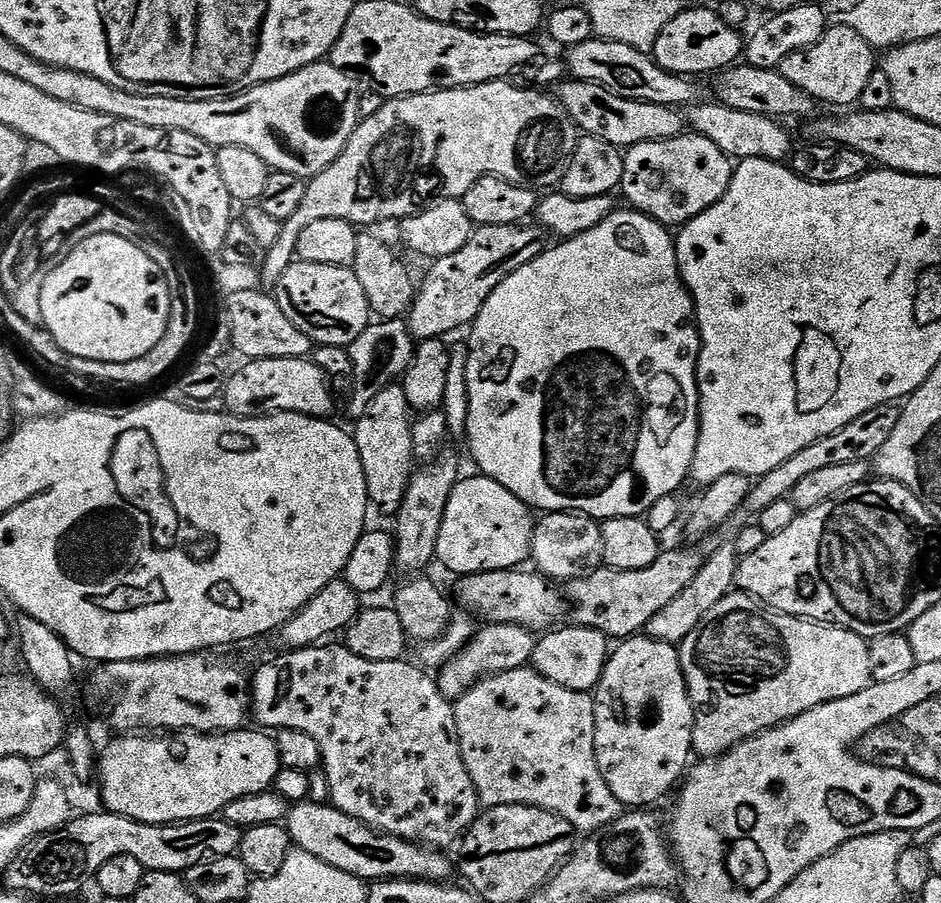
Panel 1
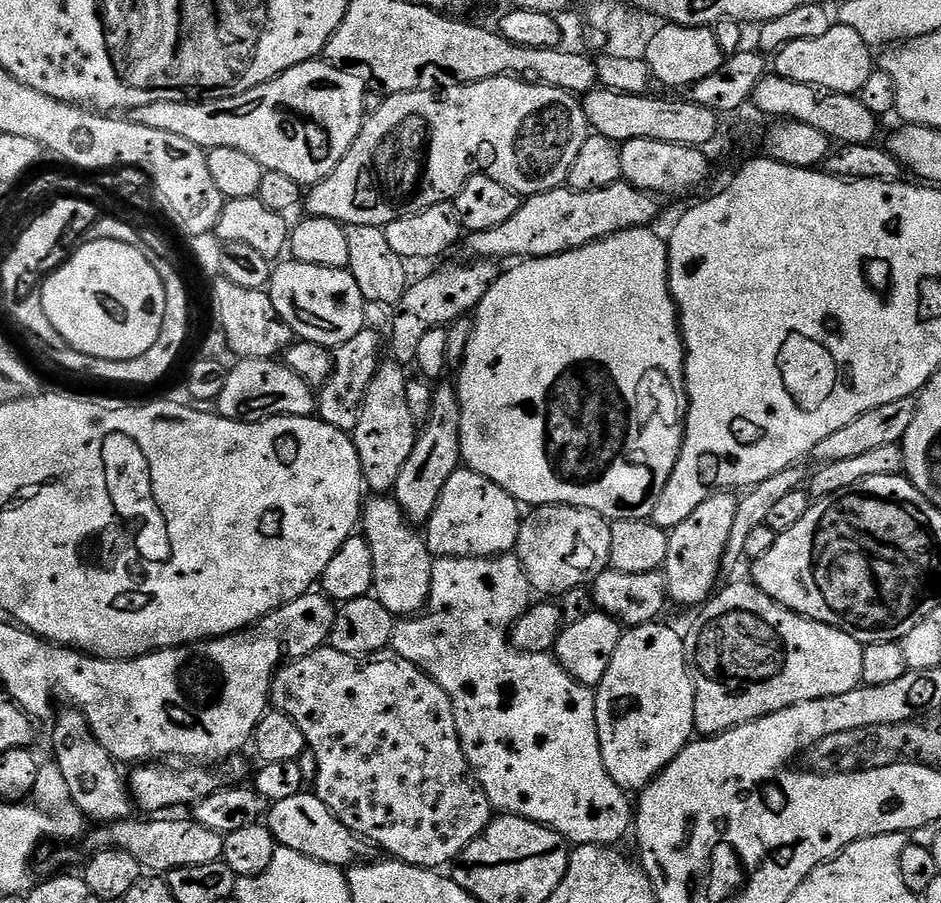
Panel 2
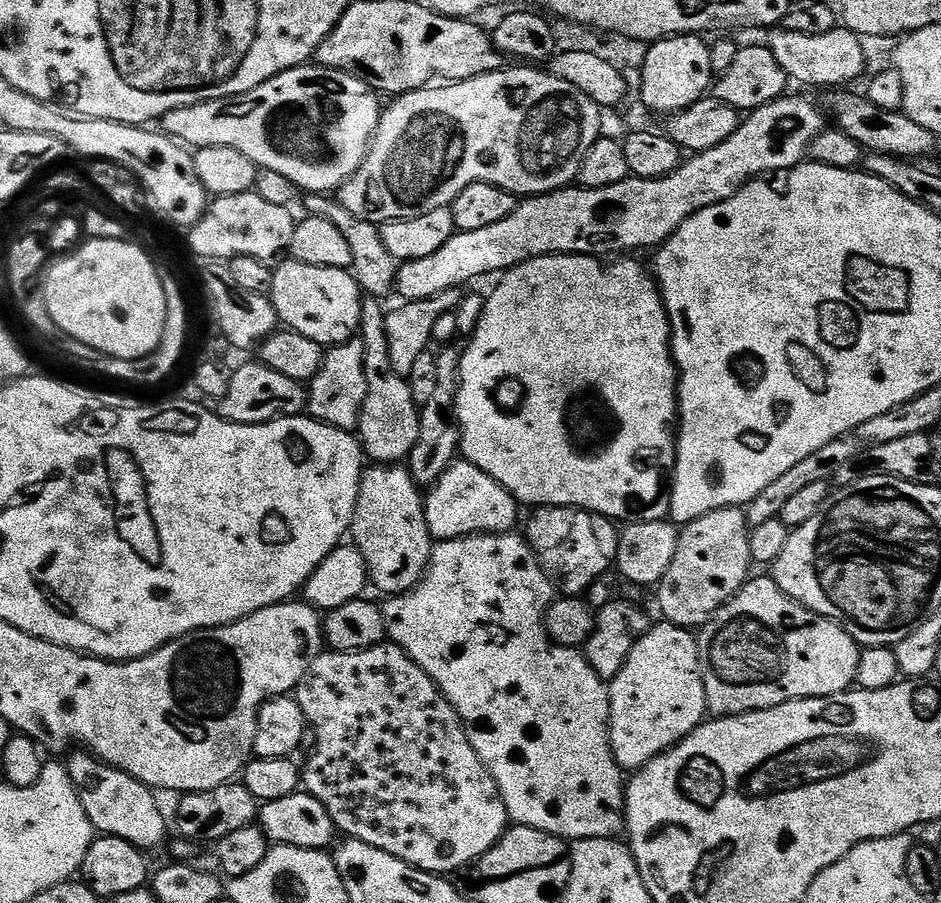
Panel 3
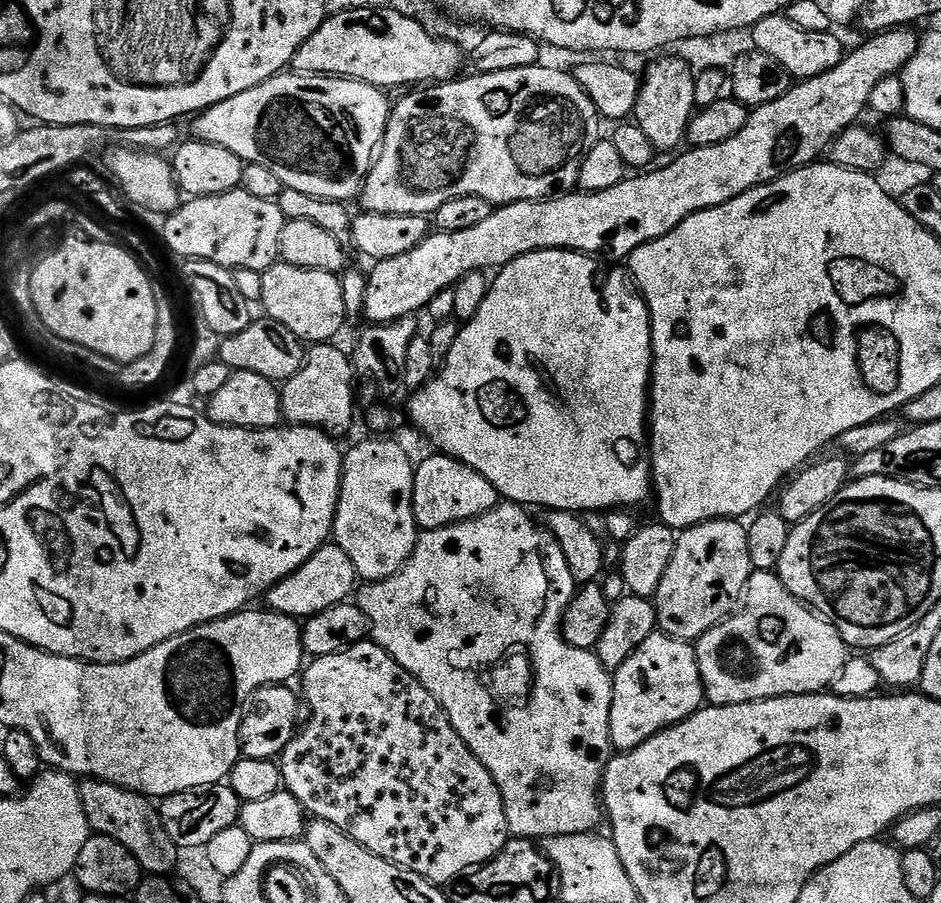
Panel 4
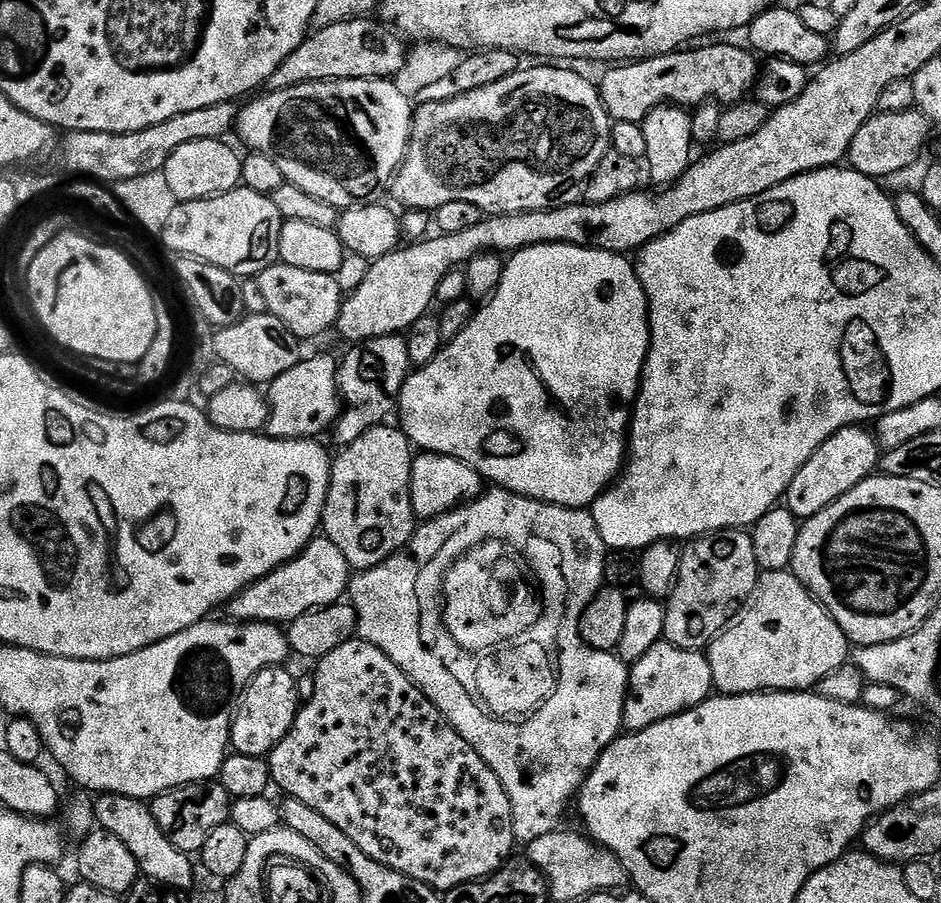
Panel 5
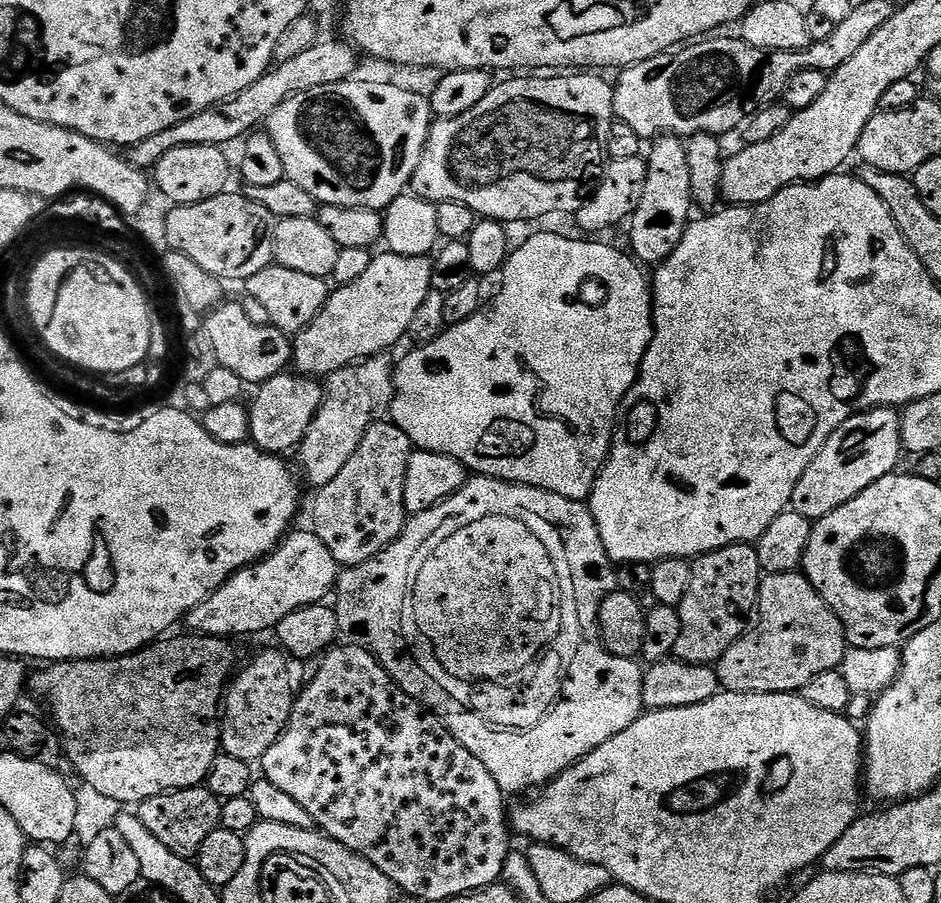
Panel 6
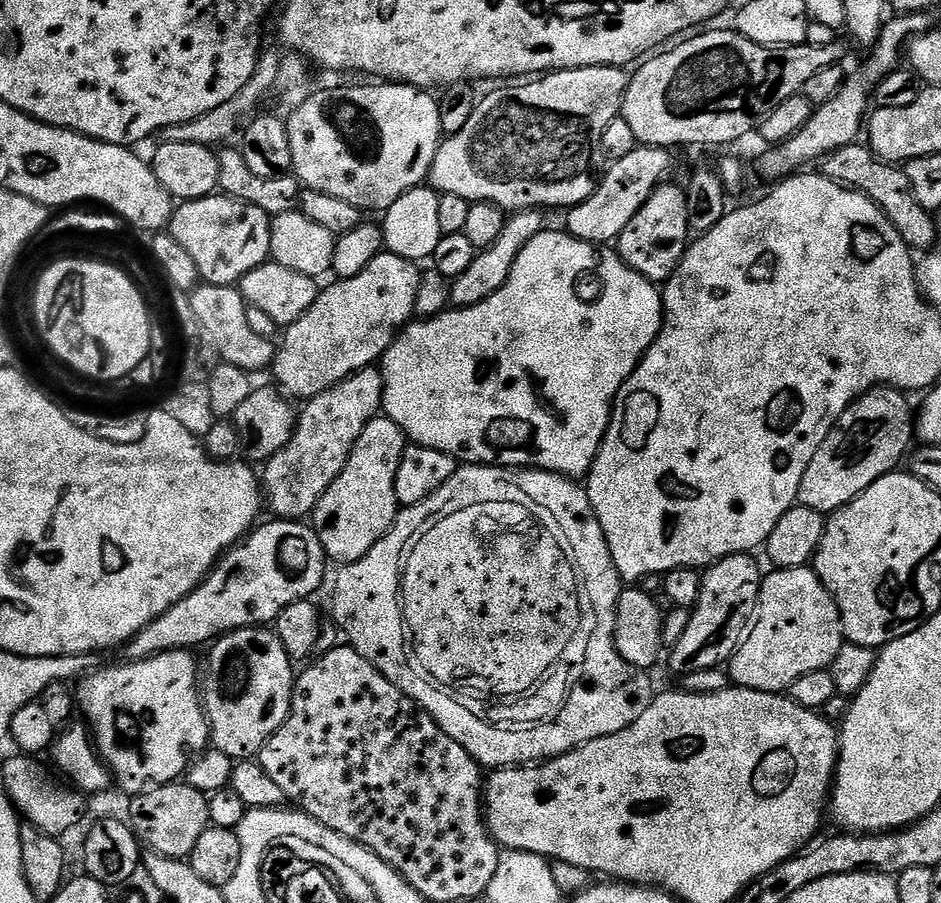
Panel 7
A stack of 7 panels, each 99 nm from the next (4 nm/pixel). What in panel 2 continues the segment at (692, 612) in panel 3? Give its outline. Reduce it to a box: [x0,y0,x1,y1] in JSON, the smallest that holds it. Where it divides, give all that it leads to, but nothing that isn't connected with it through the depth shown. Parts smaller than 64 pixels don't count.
[662,491,738,606]

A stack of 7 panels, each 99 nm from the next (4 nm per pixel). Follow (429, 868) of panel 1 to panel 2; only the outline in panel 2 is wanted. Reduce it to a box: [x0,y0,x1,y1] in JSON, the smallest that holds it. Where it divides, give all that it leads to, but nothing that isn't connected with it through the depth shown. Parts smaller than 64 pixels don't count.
[266,790,378,869]

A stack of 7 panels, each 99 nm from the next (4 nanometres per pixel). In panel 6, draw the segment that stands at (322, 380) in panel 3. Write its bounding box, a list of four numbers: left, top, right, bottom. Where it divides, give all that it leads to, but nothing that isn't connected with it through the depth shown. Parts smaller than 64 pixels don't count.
[248,370,324,454]

